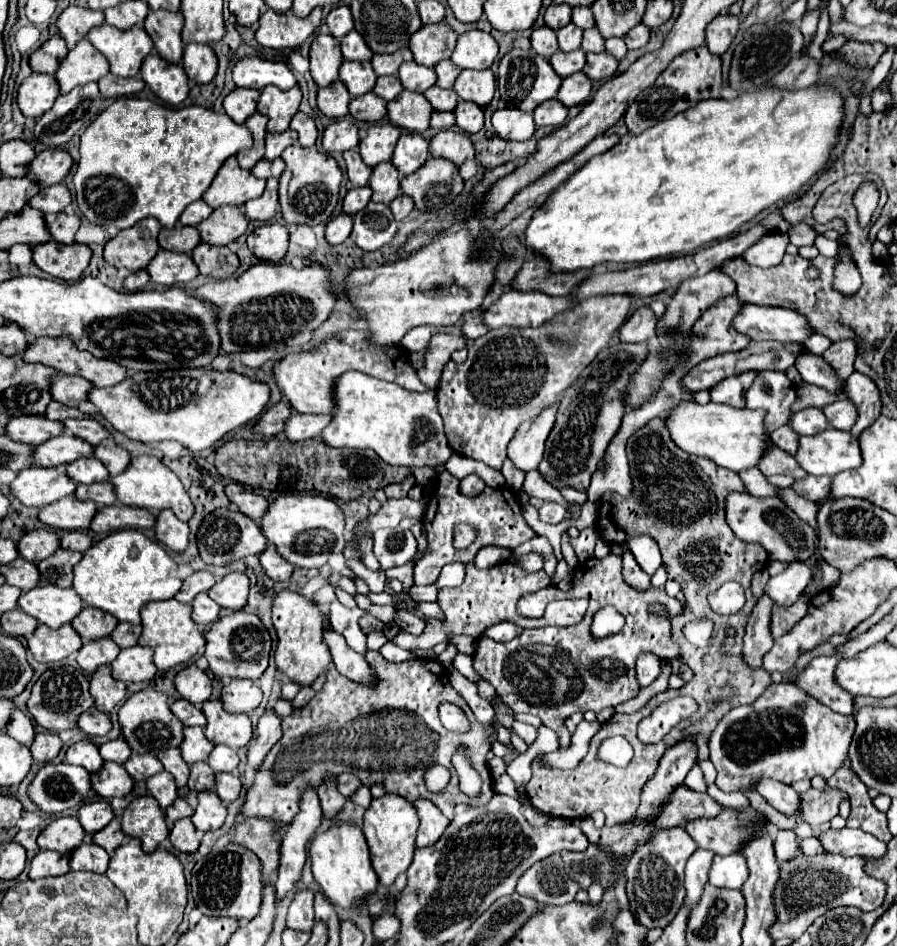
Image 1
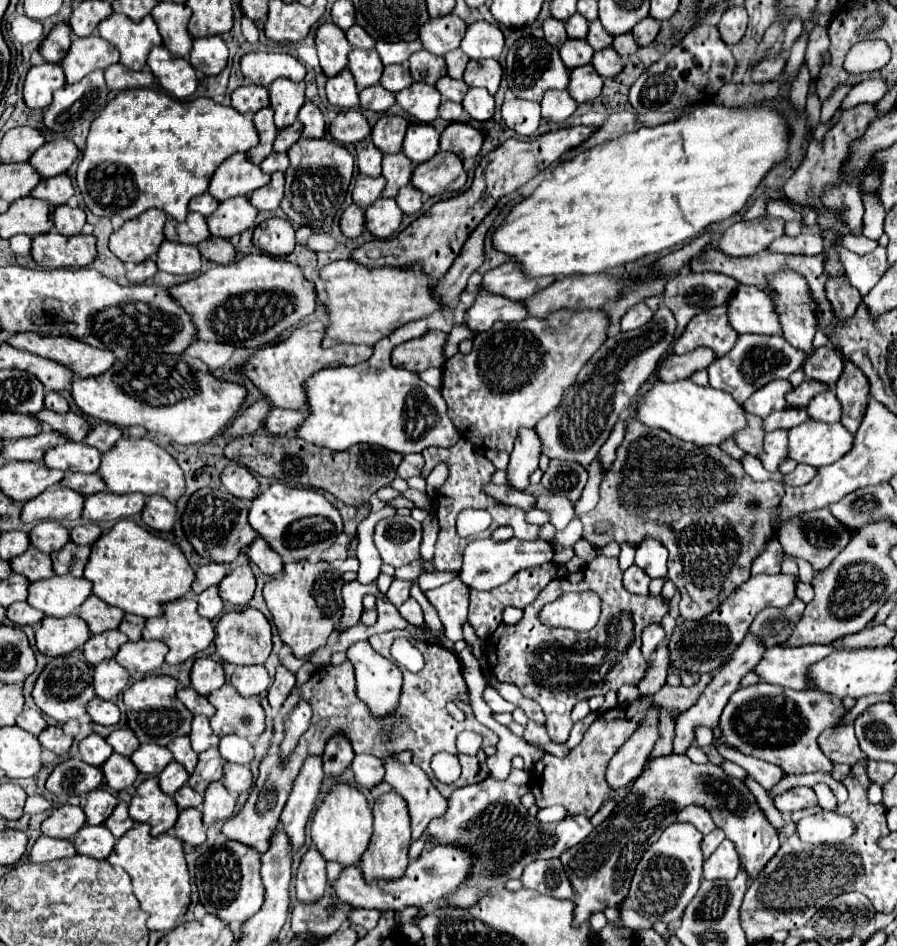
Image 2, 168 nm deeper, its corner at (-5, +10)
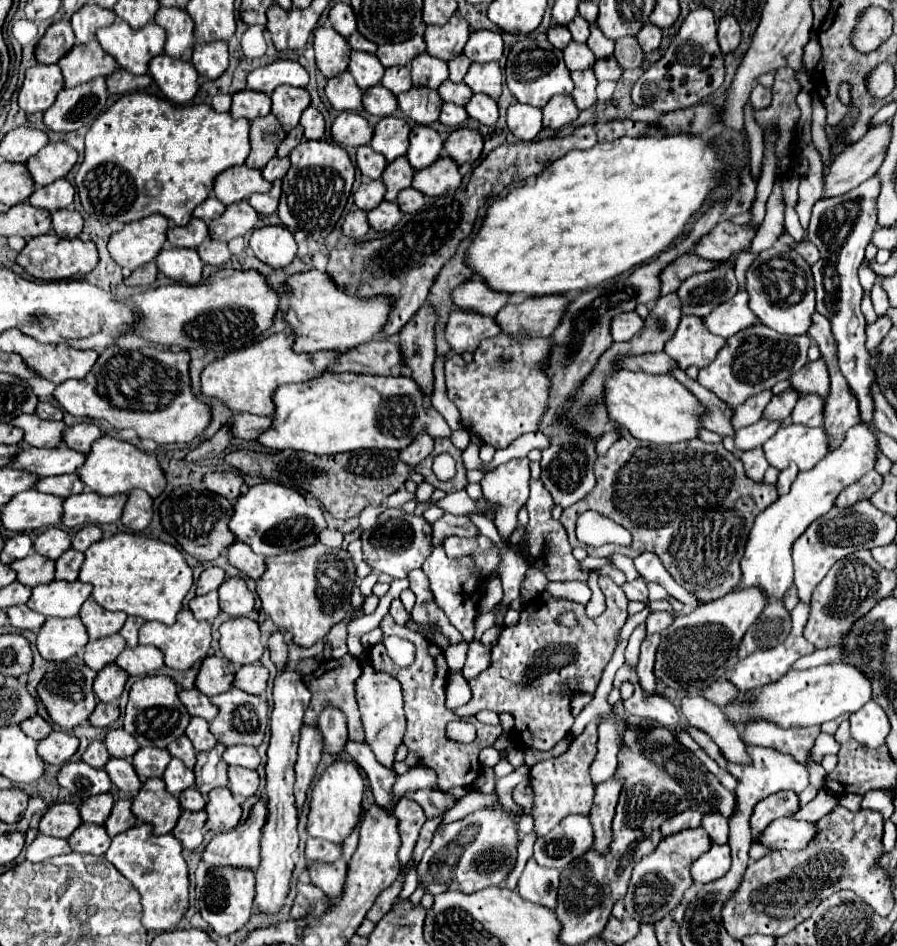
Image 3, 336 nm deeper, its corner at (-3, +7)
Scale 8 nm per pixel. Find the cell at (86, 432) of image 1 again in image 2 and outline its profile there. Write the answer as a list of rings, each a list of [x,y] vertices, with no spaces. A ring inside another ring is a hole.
[[[44,408],[44,410],[40,410],[38,414],[34,414],[34,418],[36,418],[40,424],[44,424],[44,426],[48,426],[48,428],[64,434],[64,436],[66,436],[68,440],[72,440],[72,442],[82,442],[84,436],[88,434],[88,430],[90,430],[90,424],[84,420],[84,416],[74,414],[74,412],[56,414],[56,412]]]

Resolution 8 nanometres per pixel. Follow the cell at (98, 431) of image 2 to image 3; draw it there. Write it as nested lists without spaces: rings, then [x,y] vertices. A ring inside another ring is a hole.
[[[78,423],[64,433],[64,443],[80,453],[90,453],[92,443],[102,437],[102,429],[96,423]]]

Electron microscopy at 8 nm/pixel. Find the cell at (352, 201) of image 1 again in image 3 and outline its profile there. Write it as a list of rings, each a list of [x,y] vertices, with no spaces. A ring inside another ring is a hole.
[[[364,179],[358,187],[358,191],[354,193],[354,203],[356,207],[360,207],[362,211],[372,211],[374,207],[378,207],[384,199],[384,193],[386,193],[386,187],[384,183],[378,179],[378,181],[372,181],[372,179]]]

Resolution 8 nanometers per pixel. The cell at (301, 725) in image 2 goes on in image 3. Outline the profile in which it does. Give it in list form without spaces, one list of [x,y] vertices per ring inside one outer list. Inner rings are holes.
[[[288,665],[278,673],[274,681],[274,709],[270,715],[270,745],[266,763],[266,799],[268,821],[262,829],[262,861],[256,869],[256,909],[264,915],[278,915],[286,903],[290,891],[290,879],[294,869],[292,853],[298,849],[298,811],[294,805],[294,761],[298,749],[298,735],[304,719],[306,705],[310,703],[310,691],[302,683],[302,677]]]

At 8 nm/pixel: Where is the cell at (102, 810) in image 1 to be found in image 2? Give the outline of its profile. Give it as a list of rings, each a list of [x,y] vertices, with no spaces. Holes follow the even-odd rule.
[[[92,790],[86,796],[86,804],[84,804],[84,814],[86,814],[86,822],[88,824],[102,824],[106,822],[106,818],[112,814],[112,810],[116,808],[118,800],[114,794],[106,792],[106,790]]]

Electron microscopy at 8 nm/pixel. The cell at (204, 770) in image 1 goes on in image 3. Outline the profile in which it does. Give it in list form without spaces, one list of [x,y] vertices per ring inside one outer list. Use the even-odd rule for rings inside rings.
[[[220,743],[210,749],[202,751],[196,755],[196,765],[194,765],[194,775],[196,775],[196,789],[206,797],[214,787],[224,787],[228,777],[226,777],[226,763],[222,759],[226,747]]]

